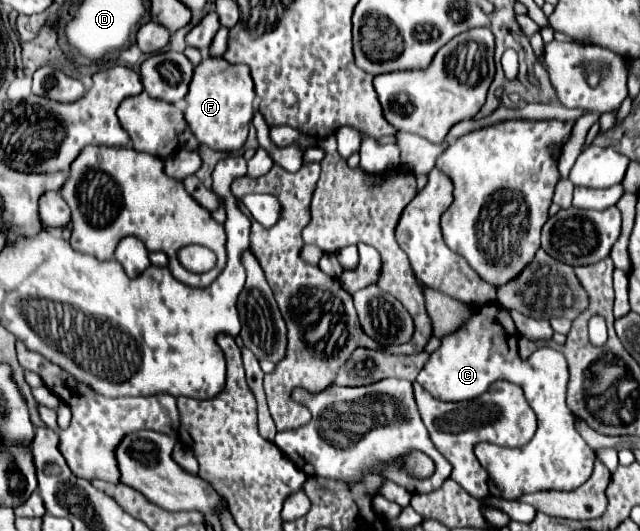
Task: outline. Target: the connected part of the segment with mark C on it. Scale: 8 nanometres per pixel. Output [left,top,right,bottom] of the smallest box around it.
[417,302,595,500]

